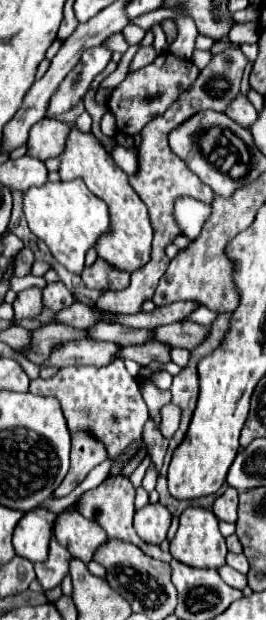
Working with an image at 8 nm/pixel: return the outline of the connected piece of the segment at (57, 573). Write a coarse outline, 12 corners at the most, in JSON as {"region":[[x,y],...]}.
{"region":[[51,540],[49,558],[35,564],[37,582],[55,588],[69,572],[71,554]]}

